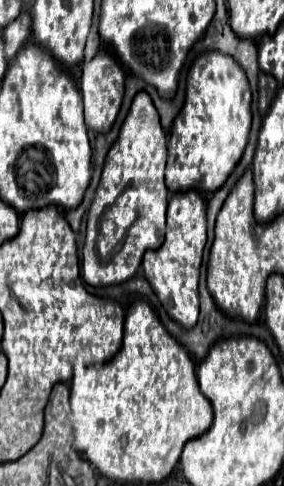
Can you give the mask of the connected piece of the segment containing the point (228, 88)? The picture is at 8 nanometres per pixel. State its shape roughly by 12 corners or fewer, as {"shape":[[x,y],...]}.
{"shape":[[216,51],[188,71],[166,187],[218,191],[244,155],[250,85]]}

